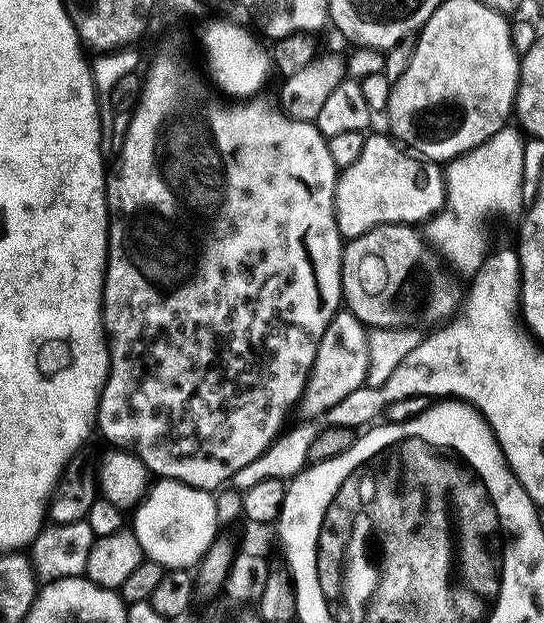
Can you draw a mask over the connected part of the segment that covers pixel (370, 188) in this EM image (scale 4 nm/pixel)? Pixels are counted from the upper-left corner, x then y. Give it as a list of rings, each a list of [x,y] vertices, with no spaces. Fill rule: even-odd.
[[[367,135],[360,158],[356,158],[352,166],[341,169],[337,177],[334,185],[334,217],[343,238],[364,234],[378,224],[414,226],[417,220],[429,221],[445,205],[443,169],[425,168],[417,155],[399,146],[389,135],[386,136]]]

